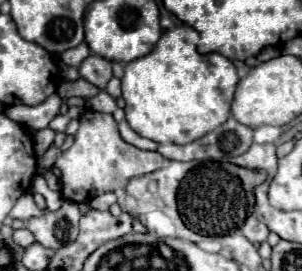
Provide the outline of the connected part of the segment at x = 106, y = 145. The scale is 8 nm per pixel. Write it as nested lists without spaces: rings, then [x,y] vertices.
[[[87,110],[79,118],[79,130],[75,134],[75,142],[69,150],[61,152],[55,160],[55,166],[61,170],[61,194],[71,202],[87,202],[99,194],[115,192],[125,188],[127,182],[135,176],[143,176],[155,172],[163,166],[165,158],[159,152],[137,150],[127,144],[117,130],[117,122],[111,114]]]

